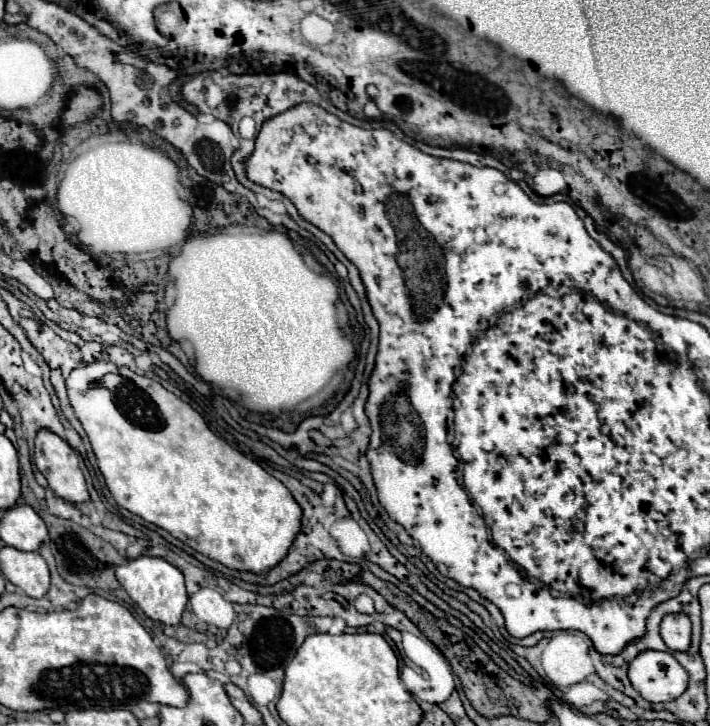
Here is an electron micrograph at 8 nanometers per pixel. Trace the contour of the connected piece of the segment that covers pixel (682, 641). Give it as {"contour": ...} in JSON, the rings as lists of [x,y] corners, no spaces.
{"contour":[[[665,614],[661,636],[671,650],[687,650],[691,644],[691,620],[687,614]]]}

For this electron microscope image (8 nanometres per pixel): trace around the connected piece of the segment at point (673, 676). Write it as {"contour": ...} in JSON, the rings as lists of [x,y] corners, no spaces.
{"contour":[[[645,650],[629,664],[633,688],[649,702],[669,702],[687,690],[687,670],[671,652]]]}

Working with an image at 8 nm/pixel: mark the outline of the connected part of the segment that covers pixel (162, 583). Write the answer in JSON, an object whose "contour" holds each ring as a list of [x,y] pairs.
{"contour":[[[139,556],[135,560],[125,562],[123,566],[117,566],[117,580],[127,590],[131,600],[139,604],[139,608],[157,622],[177,626],[181,622],[181,614],[189,602],[189,594],[185,590],[185,578],[179,568],[169,564],[163,558],[155,556]]]}

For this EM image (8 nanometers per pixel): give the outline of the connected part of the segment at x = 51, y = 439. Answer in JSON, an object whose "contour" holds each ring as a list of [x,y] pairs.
{"contour":[[[41,428],[35,438],[35,466],[47,478],[49,488],[69,502],[89,502],[87,486],[75,450],[67,440]]]}

